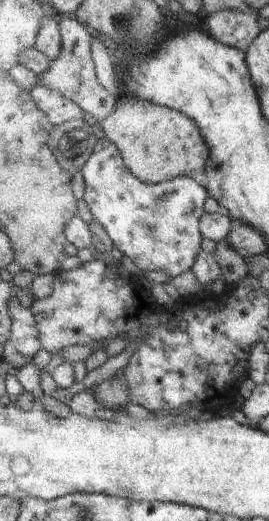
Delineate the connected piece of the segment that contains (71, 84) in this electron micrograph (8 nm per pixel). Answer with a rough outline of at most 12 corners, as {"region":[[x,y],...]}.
{"region":[[78,18],[60,22],[63,51],[39,75],[94,120],[118,102],[99,81],[93,37]]}

